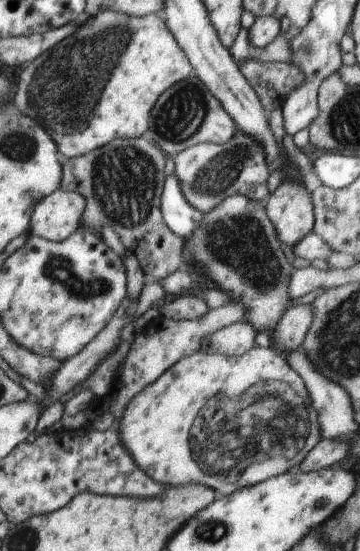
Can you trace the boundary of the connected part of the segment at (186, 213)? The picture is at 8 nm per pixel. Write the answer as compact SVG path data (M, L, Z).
M175 173L165 178L161 195L161 212L166 225L184 242L193 239L193 233L201 224L203 216L202 212L193 208L183 197Z

